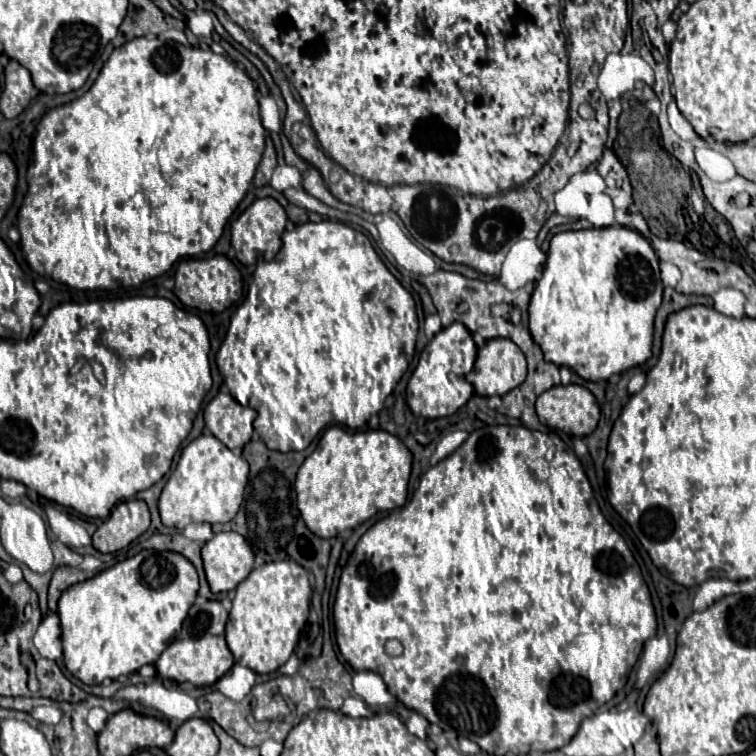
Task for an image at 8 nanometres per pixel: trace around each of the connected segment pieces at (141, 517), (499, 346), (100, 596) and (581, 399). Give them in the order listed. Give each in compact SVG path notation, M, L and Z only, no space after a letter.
M140 499L122 501L92 535L92 545L100 553L114 553L138 539L150 525L148 505Z
M490 339L478 349L474 367L465 379L482 397L502 397L526 379L524 353L510 339Z
M140 551L138 555L130 557L130 559L124 559L120 563L116 563L114 567L110 569L104 569L102 573L94 575L92 579L86 579L70 589L66 589L58 601L58 615L60 615L60 623L62 623L62 645L64 645L64 665L66 669L76 677L80 679L82 683L86 685L100 685L104 683L106 679L118 679L118 677L126 677L130 673L136 673L142 665L148 665L148 663L154 663L160 653L166 649L166 643L168 639L172 639L180 629L182 629L182 621L186 619L188 615L188 609L192 607L194 599L196 599L196 593L198 593L198 573L194 569L194 565L180 553L172 553L172 551Z
M556 385L544 391L536 401L536 413L540 423L576 437L590 435L600 419L594 395L580 385Z

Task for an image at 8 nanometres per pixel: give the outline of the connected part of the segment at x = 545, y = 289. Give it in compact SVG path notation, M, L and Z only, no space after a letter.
M614 225L614 227L604 227L604 229L584 229L584 231L564 231L564 233L558 233L552 237L550 241L550 251L548 251L548 261L546 261L546 267L544 267L544 273L542 273L542 279L536 281L536 287L534 287L534 293L532 293L532 299L530 299L530 309L528 309L528 315L530 315L530 333L532 333L532 339L540 345L542 353L544 353L544 359L548 363L554 363L558 367L570 367L574 369L582 379L586 381L600 381L600 379L608 379L612 377L614 373L624 373L632 367L638 367L642 365L646 359L652 357L652 339L654 339L654 315L658 311L662 303L662 281L660 281L660 269L658 269L658 257L652 249L652 245L640 235L640 233L634 233L634 231L628 231L626 227L620 227L620 225Z

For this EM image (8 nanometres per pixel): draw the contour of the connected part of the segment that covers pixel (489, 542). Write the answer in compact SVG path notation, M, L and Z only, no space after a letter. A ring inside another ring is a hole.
M490 425L472 431L452 455L422 475L418 489L402 509L394 509L360 537L342 571L334 601L336 643L352 669L380 673L388 691L392 687L390 693L408 709L418 711L442 731L454 731L458 737L478 743L482 751L490 755L562 749L576 735L582 719L592 715L626 685L628 673L638 661L646 639L656 635L654 607L632 551L602 515L576 455L562 449L560 457L546 461L544 455L548 447L552 447L548 433L530 431L526 427ZM388 639L398 639L402 643L404 651L400 657L386 655L384 643Z

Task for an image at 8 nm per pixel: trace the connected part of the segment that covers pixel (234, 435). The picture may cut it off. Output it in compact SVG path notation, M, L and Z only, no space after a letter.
M218 393L204 409L206 427L236 453L250 441L254 419L256 411L236 403L230 393Z

